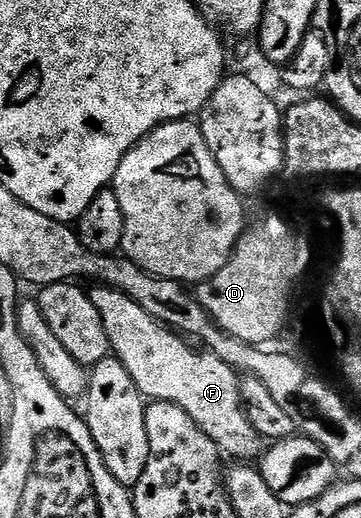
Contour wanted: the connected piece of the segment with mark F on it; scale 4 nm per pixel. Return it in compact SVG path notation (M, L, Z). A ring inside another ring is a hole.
M107 287L93 290L90 296L102 315L109 350L125 365L142 397L169 401L182 407L182 411L186 411L186 415L190 415L190 419L210 435L225 458L233 457L231 460L236 463L259 458L262 438L244 409L243 395L240 394L241 374L222 363L218 355L193 347L179 333L160 324L122 291Z

